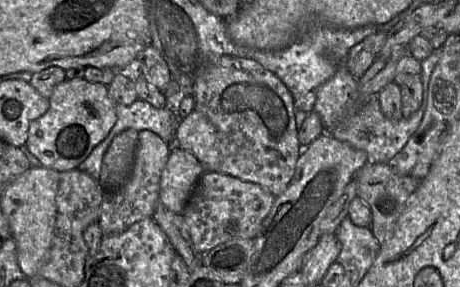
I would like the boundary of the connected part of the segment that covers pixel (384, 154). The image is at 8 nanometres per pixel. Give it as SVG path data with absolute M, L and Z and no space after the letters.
M442 47L434 49L429 57L421 61L423 86L421 105L410 117L402 117L398 121L391 121L384 116L375 97L359 102L358 79L352 76L345 64L340 65L329 80L316 88L317 100L313 111L320 116L324 132L356 149L365 151L368 157L367 163L390 163L406 146L423 119L428 102L429 81L441 56Z

